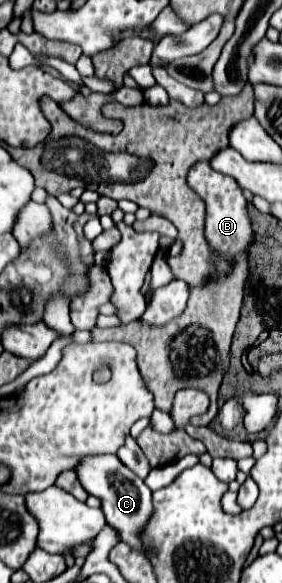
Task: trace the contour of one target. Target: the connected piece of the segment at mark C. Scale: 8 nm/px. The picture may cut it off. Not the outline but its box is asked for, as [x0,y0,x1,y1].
[74,454,152,552]

